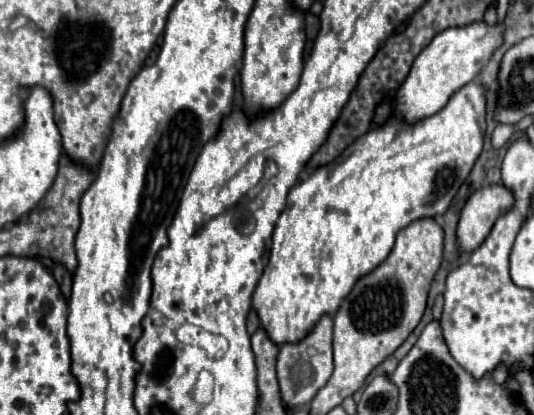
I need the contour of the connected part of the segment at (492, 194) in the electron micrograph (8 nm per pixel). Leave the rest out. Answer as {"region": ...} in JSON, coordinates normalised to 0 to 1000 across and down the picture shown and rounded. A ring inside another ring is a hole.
{"region":[[[908,446],[890,460],[871,499],[863,504],[856,537],[856,600],[860,610],[890,605],[916,566],[923,537],[934,518],[953,508],[961,494],[961,470],[938,446]]]}

